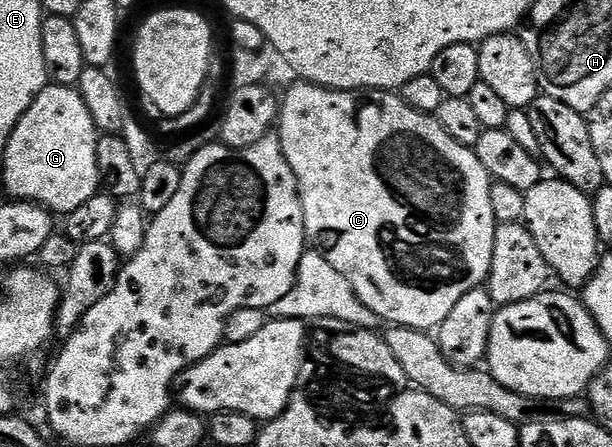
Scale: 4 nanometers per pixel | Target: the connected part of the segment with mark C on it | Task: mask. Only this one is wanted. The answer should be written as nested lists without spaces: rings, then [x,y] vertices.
[[[431,73],[415,76],[415,80],[407,80],[407,84],[401,86],[399,96],[392,91],[383,90],[331,90],[299,80],[285,96],[282,95],[278,111],[277,135],[284,156],[295,173],[297,190],[301,193],[308,245],[323,255],[327,264],[335,268],[335,272],[343,272],[343,276],[347,276],[347,284],[351,284],[351,288],[366,308],[381,317],[382,323],[426,332],[433,332],[441,327],[447,316],[451,316],[451,308],[455,308],[455,304],[459,304],[459,300],[463,300],[467,292],[478,289],[488,279],[499,233],[495,212],[491,212],[491,188],[494,181],[490,178],[487,168],[479,164],[476,149],[455,144],[455,140],[451,140],[451,136],[443,132],[436,117],[433,117],[445,98],[443,88],[439,88],[439,83]]]

